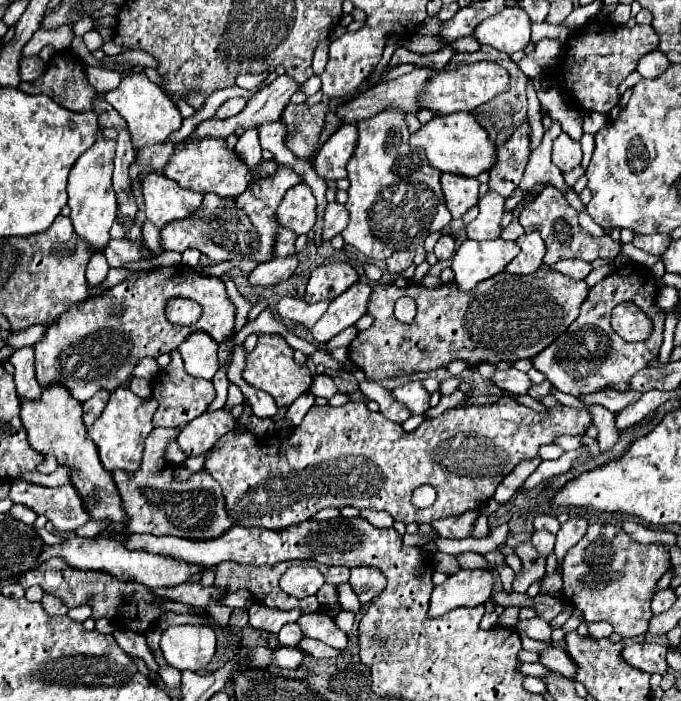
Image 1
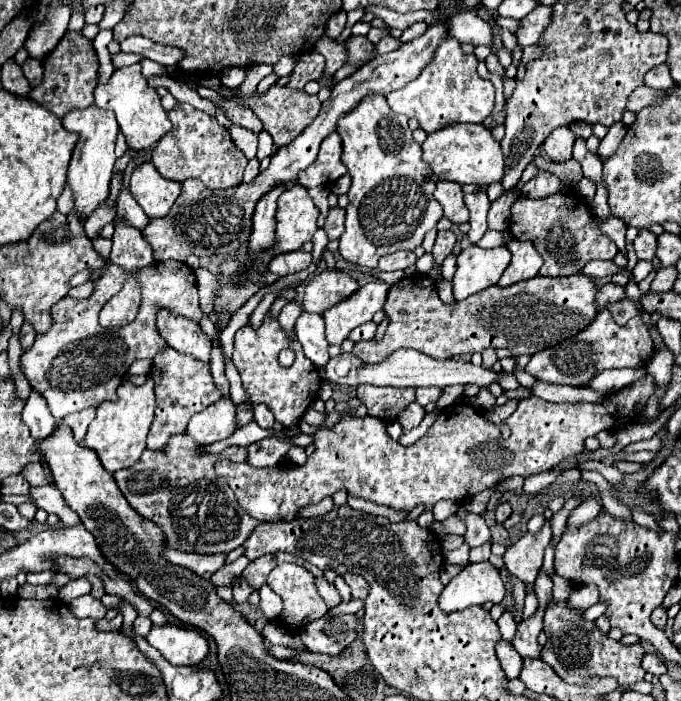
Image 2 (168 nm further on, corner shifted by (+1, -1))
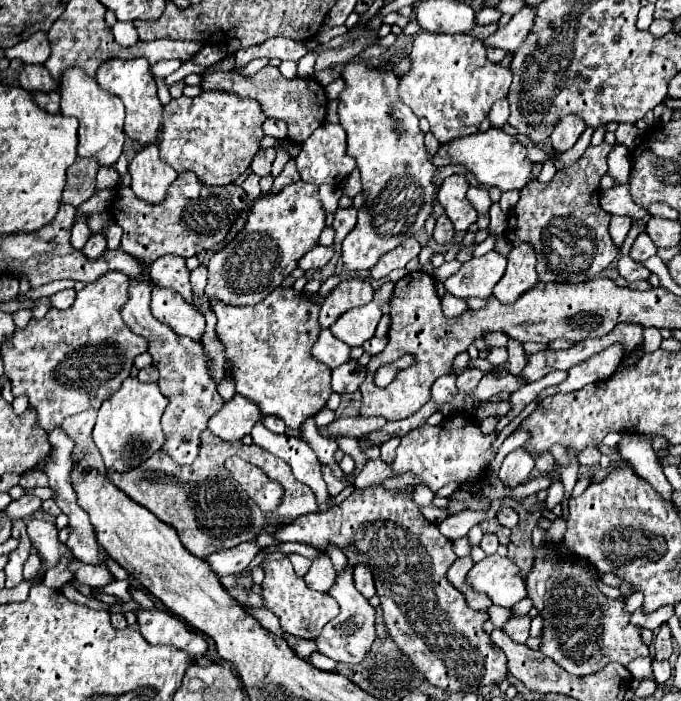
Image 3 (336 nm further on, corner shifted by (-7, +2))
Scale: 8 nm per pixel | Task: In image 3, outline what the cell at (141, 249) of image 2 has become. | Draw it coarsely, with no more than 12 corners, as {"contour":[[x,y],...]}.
{"contour":[[130,281],[122,317],[148,341],[168,399],[162,451],[190,465],[222,399],[202,343],[150,313],[152,283]]}

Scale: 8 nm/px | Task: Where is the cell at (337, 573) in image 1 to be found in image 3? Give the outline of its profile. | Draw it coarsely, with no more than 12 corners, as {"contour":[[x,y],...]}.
{"contour":[[296,553],[288,555],[296,573],[304,577],[310,569],[310,559]]}

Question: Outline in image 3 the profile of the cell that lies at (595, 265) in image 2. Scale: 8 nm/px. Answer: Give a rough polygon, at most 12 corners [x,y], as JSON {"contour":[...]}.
{"contour":[[622,257],[618,273],[626,281],[648,281],[650,271],[644,265]]}

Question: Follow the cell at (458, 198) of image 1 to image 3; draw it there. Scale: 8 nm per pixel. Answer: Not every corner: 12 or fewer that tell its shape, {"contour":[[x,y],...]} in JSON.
{"contour":[[462,175],[444,179],[438,201],[454,223],[466,231],[476,223],[476,209],[466,199]]}

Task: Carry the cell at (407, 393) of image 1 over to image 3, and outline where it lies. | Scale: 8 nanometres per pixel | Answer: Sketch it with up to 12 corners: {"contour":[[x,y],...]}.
{"contour":[[448,373],[432,385],[434,401],[448,401],[456,391],[456,375]]}

